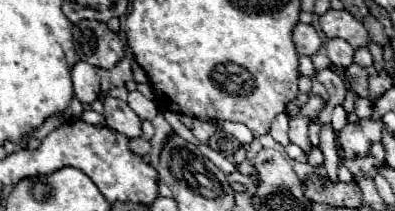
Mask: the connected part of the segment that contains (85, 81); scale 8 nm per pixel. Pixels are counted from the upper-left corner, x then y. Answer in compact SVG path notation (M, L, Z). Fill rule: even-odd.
M85 61L75 63L73 67L73 89L75 97L81 103L93 103L99 97L99 75L97 69Z

